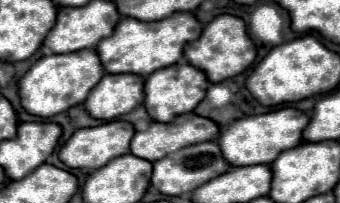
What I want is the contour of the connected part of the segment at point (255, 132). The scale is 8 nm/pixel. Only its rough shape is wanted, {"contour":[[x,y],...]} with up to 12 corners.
{"contour":[[294,108],[244,116],[220,130],[232,166],[272,164],[302,144]]}

